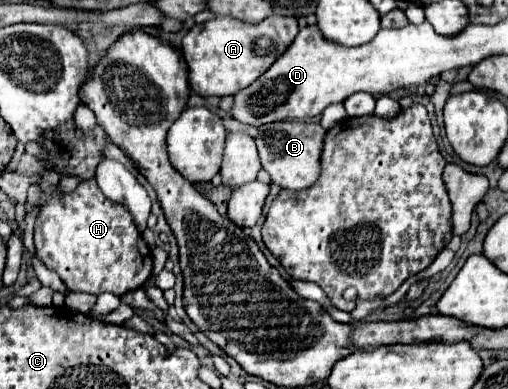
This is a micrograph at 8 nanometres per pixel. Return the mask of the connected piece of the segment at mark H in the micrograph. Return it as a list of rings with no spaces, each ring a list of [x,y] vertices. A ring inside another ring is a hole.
[[[95,178],[83,180],[77,186],[77,190],[69,194],[61,194],[59,186],[51,186],[41,194],[39,214],[35,220],[35,250],[37,256],[43,258],[45,266],[57,272],[71,292],[89,292],[95,296],[103,292],[111,292],[115,296],[123,296],[131,290],[141,288],[153,272],[151,248],[137,230],[131,212],[123,204],[105,198]]]

